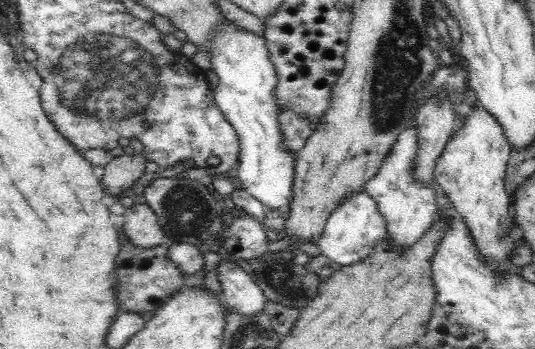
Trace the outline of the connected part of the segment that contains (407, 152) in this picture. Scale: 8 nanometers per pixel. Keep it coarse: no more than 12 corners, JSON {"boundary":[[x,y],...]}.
{"boundary":[[418,127],[398,136],[364,188],[386,240],[413,246],[435,220],[435,182],[412,173]]}

